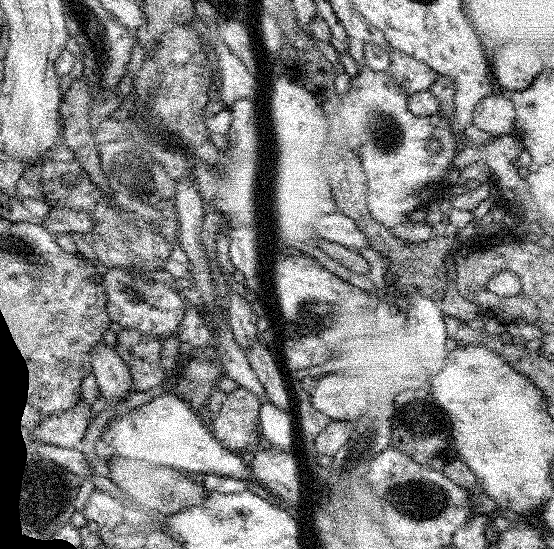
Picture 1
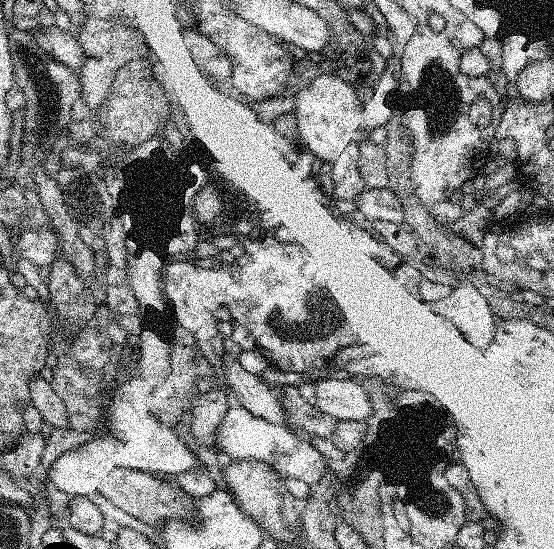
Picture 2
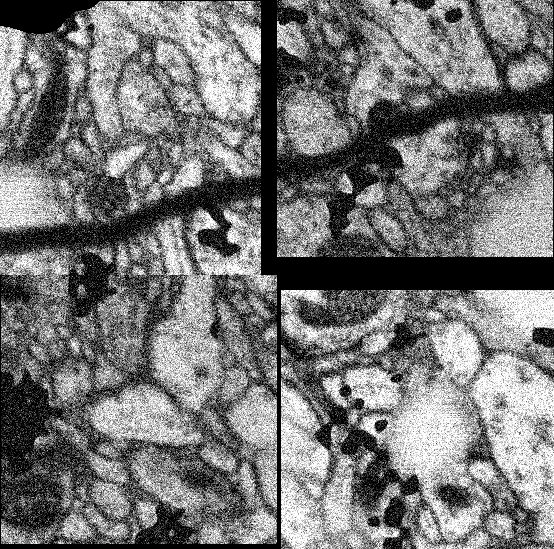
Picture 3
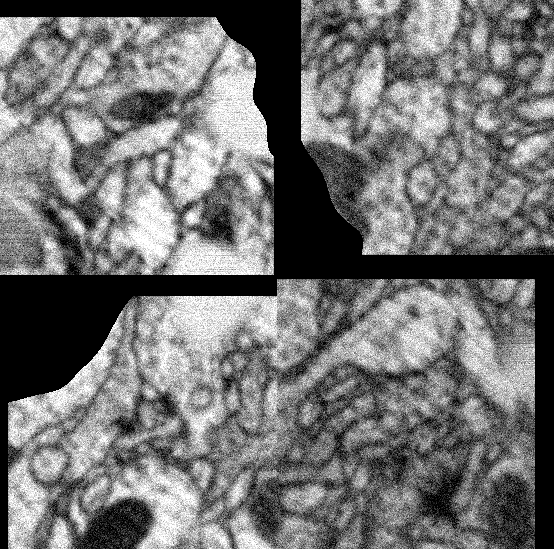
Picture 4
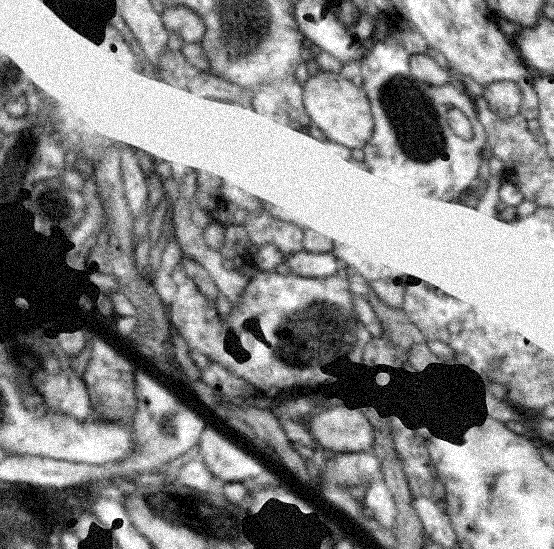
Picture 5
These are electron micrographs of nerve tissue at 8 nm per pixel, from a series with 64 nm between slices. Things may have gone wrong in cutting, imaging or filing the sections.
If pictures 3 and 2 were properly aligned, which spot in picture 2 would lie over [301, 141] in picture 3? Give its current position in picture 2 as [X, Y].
[315, 136]

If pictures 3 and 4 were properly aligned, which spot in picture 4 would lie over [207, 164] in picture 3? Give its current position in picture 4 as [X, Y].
[488, 100]

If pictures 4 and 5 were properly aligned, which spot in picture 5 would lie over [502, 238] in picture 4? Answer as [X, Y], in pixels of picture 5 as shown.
[74, 128]

